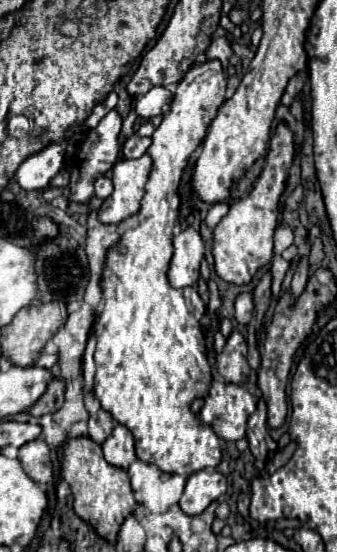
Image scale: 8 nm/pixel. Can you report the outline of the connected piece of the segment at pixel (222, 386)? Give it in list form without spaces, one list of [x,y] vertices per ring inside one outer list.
[[[213,378],[199,416],[201,422],[211,426],[221,440],[235,442],[245,438],[247,418],[251,412],[255,412],[255,400],[243,386]]]

